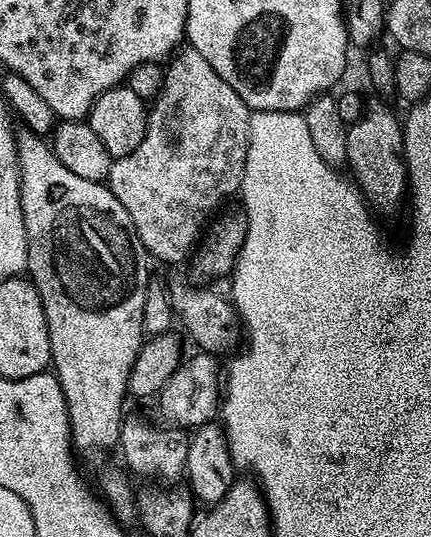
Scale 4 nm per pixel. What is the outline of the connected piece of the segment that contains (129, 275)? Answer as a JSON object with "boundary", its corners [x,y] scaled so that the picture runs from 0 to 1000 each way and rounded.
{"boundary":[[[84,251],[49,253],[39,261],[42,289],[46,291],[46,361],[51,363],[51,393],[60,408],[60,438],[65,439],[65,499],[63,514],[77,531],[84,533],[93,561],[102,568],[102,585],[111,603],[111,622],[116,624],[116,646],[121,648],[121,678],[130,702],[139,708],[139,719],[148,730],[148,741],[158,752],[158,784],[167,791],[167,825],[174,842],[204,866],[232,870],[244,864],[251,842],[271,834],[278,819],[281,782],[290,775],[288,739],[299,737],[297,708],[302,706],[304,685],[311,683],[316,663],[323,661],[327,642],[339,633],[339,622],[332,611],[332,575],[325,572],[325,561],[339,564],[341,538],[348,525],[343,514],[346,480],[334,469],[332,456],[325,454],[311,415],[274,378],[274,371],[251,350],[248,343],[209,333],[190,333],[190,326],[172,326],[162,311],[153,311],[128,285],[121,283],[114,264],[95,259]]]}

